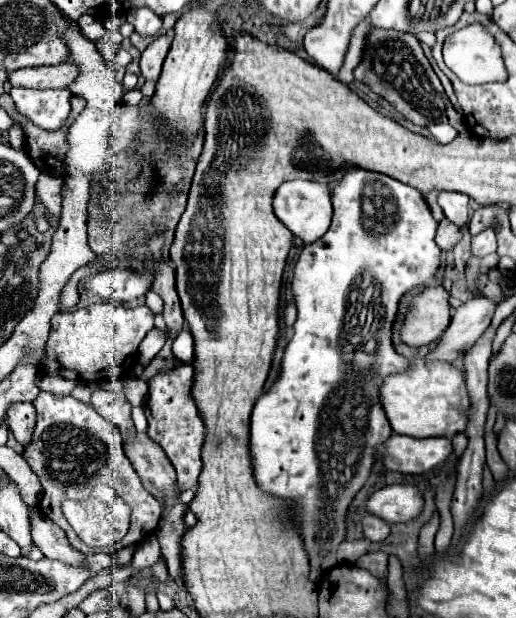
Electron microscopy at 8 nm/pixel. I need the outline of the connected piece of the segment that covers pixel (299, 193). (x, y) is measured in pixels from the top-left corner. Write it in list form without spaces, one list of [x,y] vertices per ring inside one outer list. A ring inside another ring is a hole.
[[[293,180],[283,182],[273,198],[275,216],[293,232],[293,236],[301,238],[305,244],[319,240],[331,224],[331,190],[327,184],[309,182],[309,180]]]

